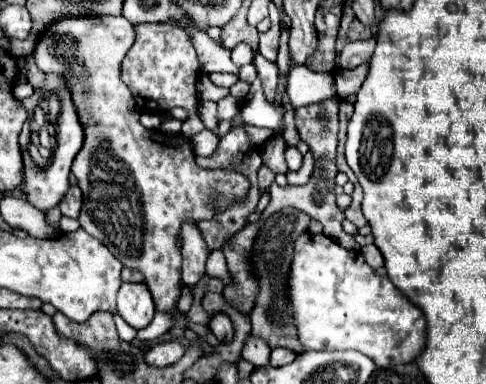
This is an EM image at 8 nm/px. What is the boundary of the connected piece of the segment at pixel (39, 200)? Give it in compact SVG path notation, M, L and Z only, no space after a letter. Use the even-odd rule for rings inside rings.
M50 75L48 81L46 81L46 85L44 85L42 89L36 89L32 97L22 99L20 103L22 103L22 105L26 107L26 111L28 111L28 121L26 121L26 125L24 125L22 133L20 133L20 149L22 149L22 159L24 159L22 197L24 197L30 205L34 205L36 209L40 209L40 211L46 213L48 209L56 207L56 205L62 201L62 197L68 193L68 189L70 189L70 181L68 181L68 177L70 177L70 167L72 167L72 161L74 161L76 153L80 151L82 139L84 139L84 135L82 135L82 125L80 125L80 121L78 121L78 117L76 117L76 109L74 109L74 105L72 105L72 99L68 97L68 89L66 89L64 81L60 81L58 77L52 77L52 75ZM48 93L54 93L54 95L58 97L58 101L60 101L60 107L62 107L62 109L60 109L60 115L58 115L58 121L56 121L56 127L54 127L54 137L56 137L56 143L54 143L54 145L56 145L56 149L42 147L42 143L40 143L38 137L36 137L36 139L26 139L26 137L32 137L30 121L32 121L32 117L34 117L34 109L38 107L38 103L40 103Z

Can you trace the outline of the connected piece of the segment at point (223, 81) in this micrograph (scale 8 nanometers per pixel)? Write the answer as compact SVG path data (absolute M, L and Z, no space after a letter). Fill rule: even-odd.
M210 73L208 77L210 77L212 83L222 85L222 87L230 87L230 85L234 85L238 81L238 77L232 75L232 73Z

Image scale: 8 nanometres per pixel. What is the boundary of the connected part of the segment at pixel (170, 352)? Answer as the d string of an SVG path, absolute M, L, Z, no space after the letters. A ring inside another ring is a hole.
M174 339L174 341L166 341L166 343L156 343L146 353L146 359L148 359L150 365L164 367L164 365L176 363L182 355L184 355L184 347L182 347L182 343L178 339Z

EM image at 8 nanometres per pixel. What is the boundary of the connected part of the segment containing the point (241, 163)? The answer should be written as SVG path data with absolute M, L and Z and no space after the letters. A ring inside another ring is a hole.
M230 129L228 135L220 139L218 149L210 157L196 157L196 163L206 169L230 169L246 175L250 179L248 199L254 203L260 199L256 173L262 165L262 159L258 149L252 149L252 145L248 145L244 129Z

